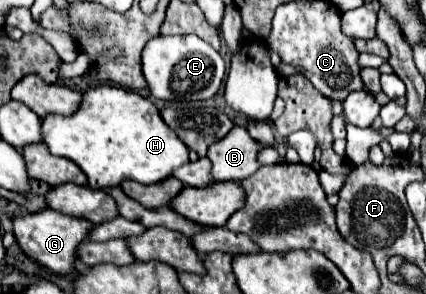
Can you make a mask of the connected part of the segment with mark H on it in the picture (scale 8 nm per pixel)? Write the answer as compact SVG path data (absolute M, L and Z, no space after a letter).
M110 84L84 90L80 108L70 116L44 116L42 142L54 156L64 156L78 164L88 176L88 186L100 190L118 186L122 180L154 184L188 162L188 148L164 124L158 108L138 92Z

